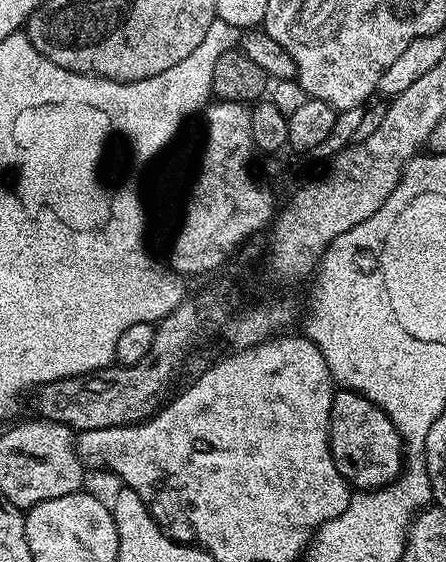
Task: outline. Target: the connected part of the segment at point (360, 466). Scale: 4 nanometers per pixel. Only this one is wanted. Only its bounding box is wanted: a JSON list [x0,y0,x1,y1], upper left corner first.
[329,390,407,490]

